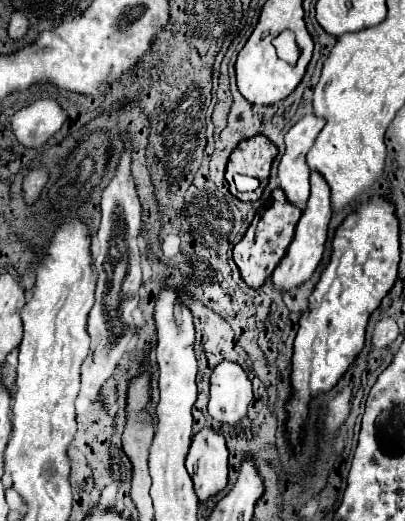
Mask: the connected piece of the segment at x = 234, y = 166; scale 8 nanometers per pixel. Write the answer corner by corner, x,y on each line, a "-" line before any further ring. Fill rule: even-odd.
255,135
247,141
241,141
237,145
237,149
231,153
229,165
227,165
227,173
225,179
229,183
231,193
239,199
239,201
257,201
267,185
269,179
269,171
271,171
271,163
277,155
277,147
273,141
269,141
265,135
-
241,173
241,175
249,175
261,181
259,189
255,189
253,193
239,193
235,189
233,183
233,175

